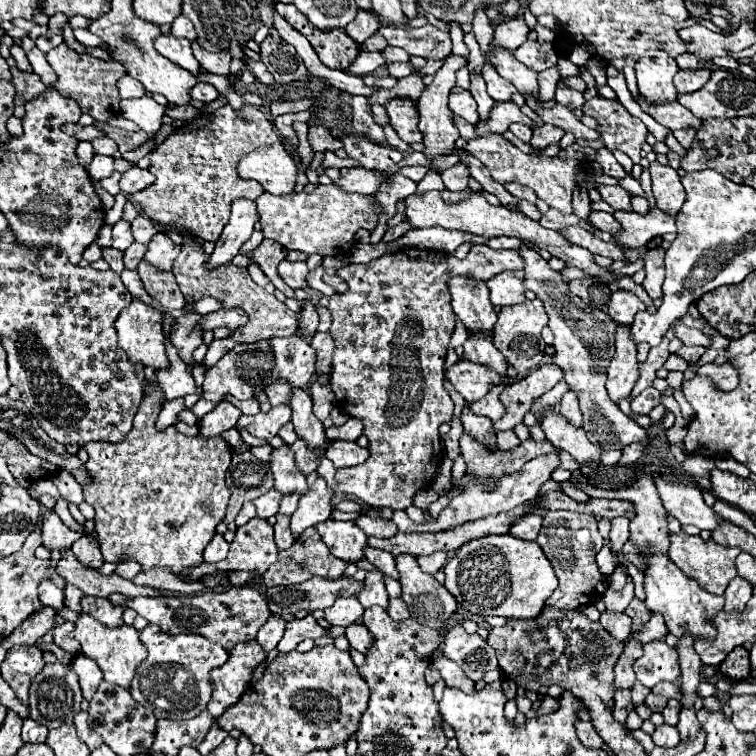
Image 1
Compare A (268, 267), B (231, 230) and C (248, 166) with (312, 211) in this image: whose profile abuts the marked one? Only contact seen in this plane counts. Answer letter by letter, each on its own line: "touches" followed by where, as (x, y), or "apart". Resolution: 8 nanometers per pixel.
A: touches (277, 242)
B: touches (256, 210)
C: touches (278, 194)

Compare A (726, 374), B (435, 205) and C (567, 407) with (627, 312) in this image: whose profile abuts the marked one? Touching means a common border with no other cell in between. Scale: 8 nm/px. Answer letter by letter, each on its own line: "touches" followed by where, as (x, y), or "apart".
A: apart
B: touches (632, 293)
C: apart

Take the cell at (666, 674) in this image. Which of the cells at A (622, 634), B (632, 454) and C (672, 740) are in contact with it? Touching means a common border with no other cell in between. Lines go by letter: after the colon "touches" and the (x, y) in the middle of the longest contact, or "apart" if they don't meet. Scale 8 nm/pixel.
A: apart
B: apart
C: apart

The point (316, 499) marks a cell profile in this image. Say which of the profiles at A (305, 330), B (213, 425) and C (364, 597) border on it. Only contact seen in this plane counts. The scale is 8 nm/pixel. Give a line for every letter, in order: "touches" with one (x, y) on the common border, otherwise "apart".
A: apart
B: apart
C: apart

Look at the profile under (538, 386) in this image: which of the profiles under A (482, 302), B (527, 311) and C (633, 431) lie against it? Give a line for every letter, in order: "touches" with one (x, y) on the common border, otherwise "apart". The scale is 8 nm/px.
A: apart
B: touches (530, 370)
C: touches (561, 368)

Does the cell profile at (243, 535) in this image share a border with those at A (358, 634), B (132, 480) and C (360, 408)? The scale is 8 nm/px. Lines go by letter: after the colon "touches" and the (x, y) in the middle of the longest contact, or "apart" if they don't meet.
A: apart
B: touches (191, 568)
C: apart

